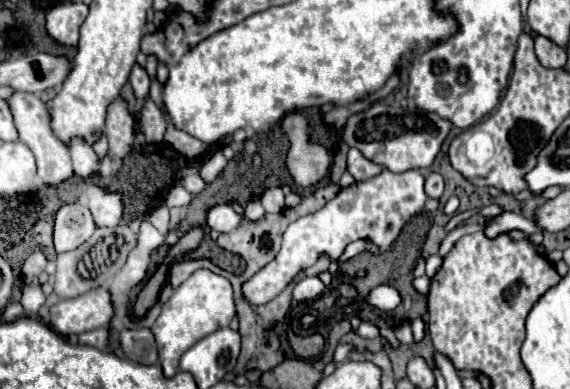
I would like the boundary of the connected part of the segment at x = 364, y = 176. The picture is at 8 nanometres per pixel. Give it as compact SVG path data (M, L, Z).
M358 148L348 150L348 172L360 182L360 180L370 180L372 176L380 174L382 166L364 158L364 154Z

